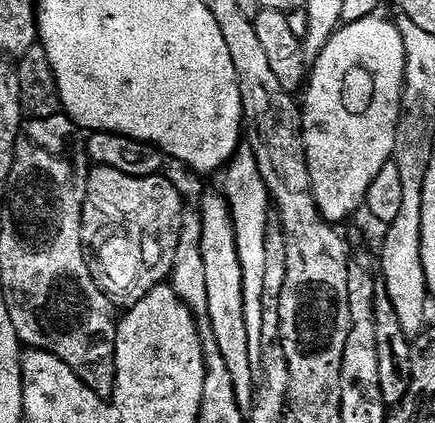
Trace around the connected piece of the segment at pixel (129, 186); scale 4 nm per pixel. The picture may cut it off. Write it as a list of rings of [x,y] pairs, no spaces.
[[[102,166],[90,169],[83,207],[83,243],[102,277],[102,287],[116,301],[145,298],[175,271],[185,209],[182,194],[165,177],[130,176]]]

